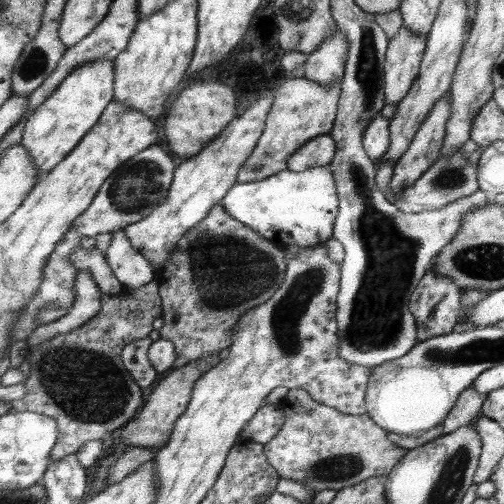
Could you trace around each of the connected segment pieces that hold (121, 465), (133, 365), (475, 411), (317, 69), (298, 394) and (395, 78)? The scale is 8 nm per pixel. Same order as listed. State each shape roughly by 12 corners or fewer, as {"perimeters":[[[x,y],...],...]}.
{"perimeters":[[[132,447],[109,470],[108,484],[124,482],[157,458],[158,449]],[[152,338],[136,340],[123,354],[128,370],[144,388],[160,371],[150,358]],[[463,390],[442,422],[443,434],[470,424],[485,396]],[[337,30],[307,55],[303,77],[322,86],[341,80],[348,58]],[[290,389],[264,445],[318,493],[387,475],[409,451],[368,413]],[[402,26],[389,41],[384,102],[397,104],[416,80],[427,34]]]}

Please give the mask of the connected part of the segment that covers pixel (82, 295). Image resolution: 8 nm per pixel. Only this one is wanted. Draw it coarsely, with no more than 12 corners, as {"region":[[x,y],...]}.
{"region":[[92,272],[76,277],[76,302],[54,324],[40,325],[31,349],[78,330],[103,309]]}

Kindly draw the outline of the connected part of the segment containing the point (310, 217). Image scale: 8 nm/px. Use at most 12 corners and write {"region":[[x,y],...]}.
{"region":[[328,165],[237,181],[219,205],[277,247],[332,238]]}

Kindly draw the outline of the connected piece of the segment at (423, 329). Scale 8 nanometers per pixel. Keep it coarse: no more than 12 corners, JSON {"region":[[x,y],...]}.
{"region":[[431,266],[409,311],[418,342],[450,334],[461,289]]}

